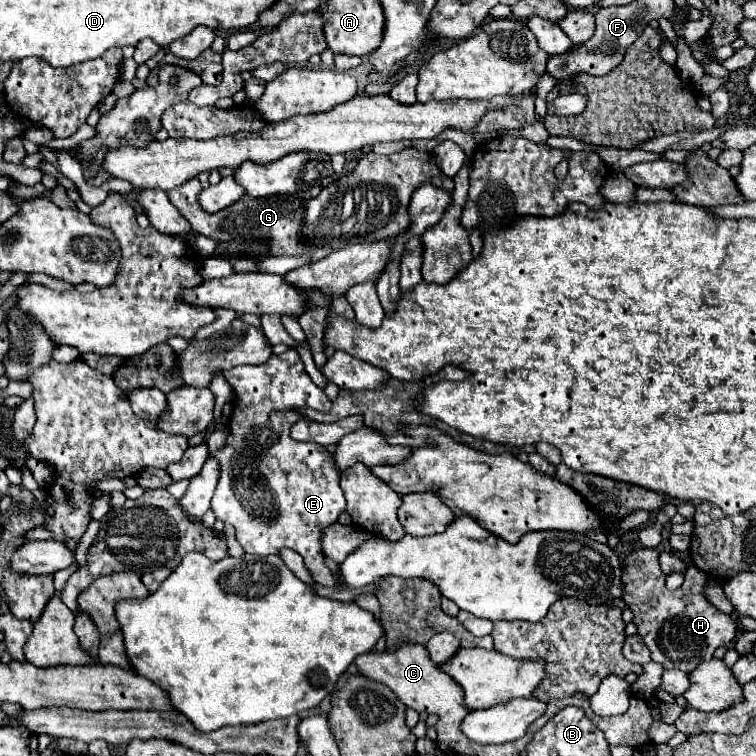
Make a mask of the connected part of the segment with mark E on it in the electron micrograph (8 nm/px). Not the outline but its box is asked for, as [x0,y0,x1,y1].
[212,349,346,587]

